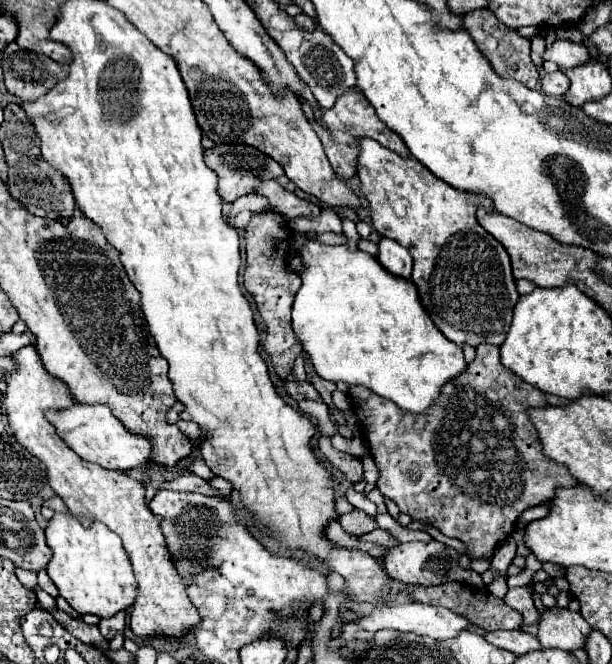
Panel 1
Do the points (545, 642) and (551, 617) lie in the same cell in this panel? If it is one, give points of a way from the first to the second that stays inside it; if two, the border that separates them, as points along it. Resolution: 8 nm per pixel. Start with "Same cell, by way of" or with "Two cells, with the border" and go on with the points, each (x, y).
Same cell, by way of (543, 630)

